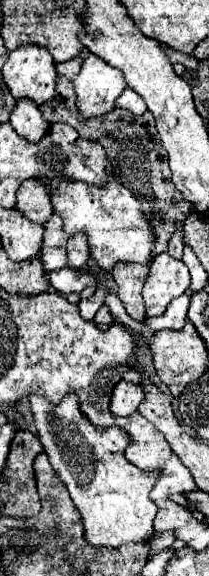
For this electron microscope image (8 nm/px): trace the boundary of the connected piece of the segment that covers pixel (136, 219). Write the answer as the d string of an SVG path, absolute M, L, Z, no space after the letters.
M110 176L106 188L96 188L84 182L66 182L66 178L42 178L42 182L56 188L50 196L56 214L64 220L66 234L72 236L74 232L84 232L88 236L90 254L102 270L110 272L116 262L146 264L150 260L150 252L154 248L150 224L140 210L140 202L118 180Z

